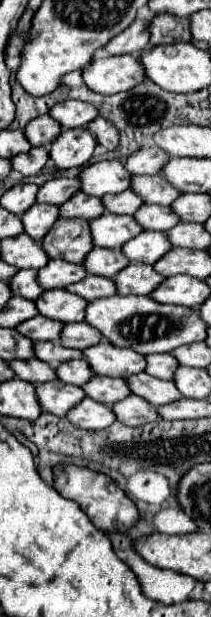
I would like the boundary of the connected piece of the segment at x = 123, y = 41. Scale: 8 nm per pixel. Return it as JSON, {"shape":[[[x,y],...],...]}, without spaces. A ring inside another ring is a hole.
{"shape":[[[136,20],[132,22],[124,32],[114,36],[104,50],[110,56],[122,56],[122,54],[140,54],[146,44],[148,44],[148,30],[146,30],[146,20]]]}

